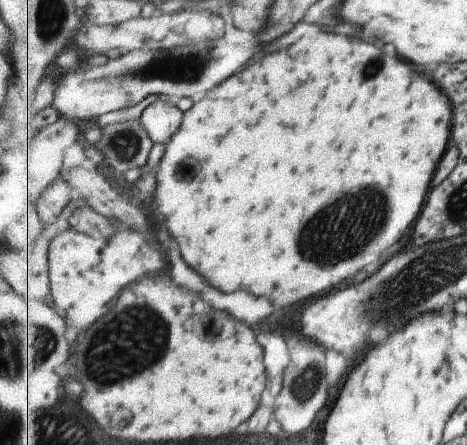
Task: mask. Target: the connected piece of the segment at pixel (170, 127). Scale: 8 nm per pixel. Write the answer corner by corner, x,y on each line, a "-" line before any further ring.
156,100
143,110
139,119
155,143
167,143
181,129
184,113
167,101

